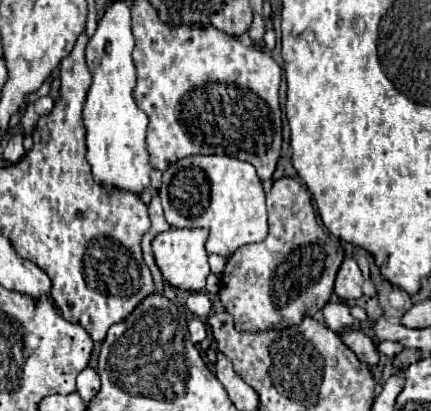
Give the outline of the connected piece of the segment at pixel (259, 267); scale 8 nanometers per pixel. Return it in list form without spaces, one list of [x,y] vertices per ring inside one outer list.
[[[281,177],[267,193],[269,235],[261,243],[239,247],[221,275],[219,301],[233,315],[237,331],[271,331],[299,325],[303,317],[319,311],[331,297],[333,281],[345,251],[317,221],[311,195],[303,183]]]

